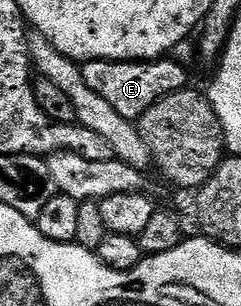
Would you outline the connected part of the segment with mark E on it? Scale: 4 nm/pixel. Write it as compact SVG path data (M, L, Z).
M172 59L90 60L83 65L84 81L86 86L90 86L90 90L94 90L94 94L99 94L105 102L110 102L110 106L114 106L114 110L118 110L118 114L122 114L122 118L136 122L139 121L142 114L146 114L146 110L150 110L150 106L154 106L154 102L166 98L166 94L181 92L184 88L189 87L187 70L178 61Z

